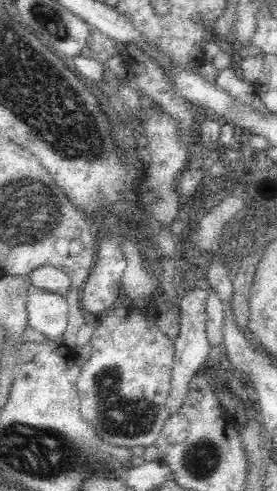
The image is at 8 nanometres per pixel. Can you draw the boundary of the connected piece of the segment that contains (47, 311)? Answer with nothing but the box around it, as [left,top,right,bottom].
[26,287,67,340]

